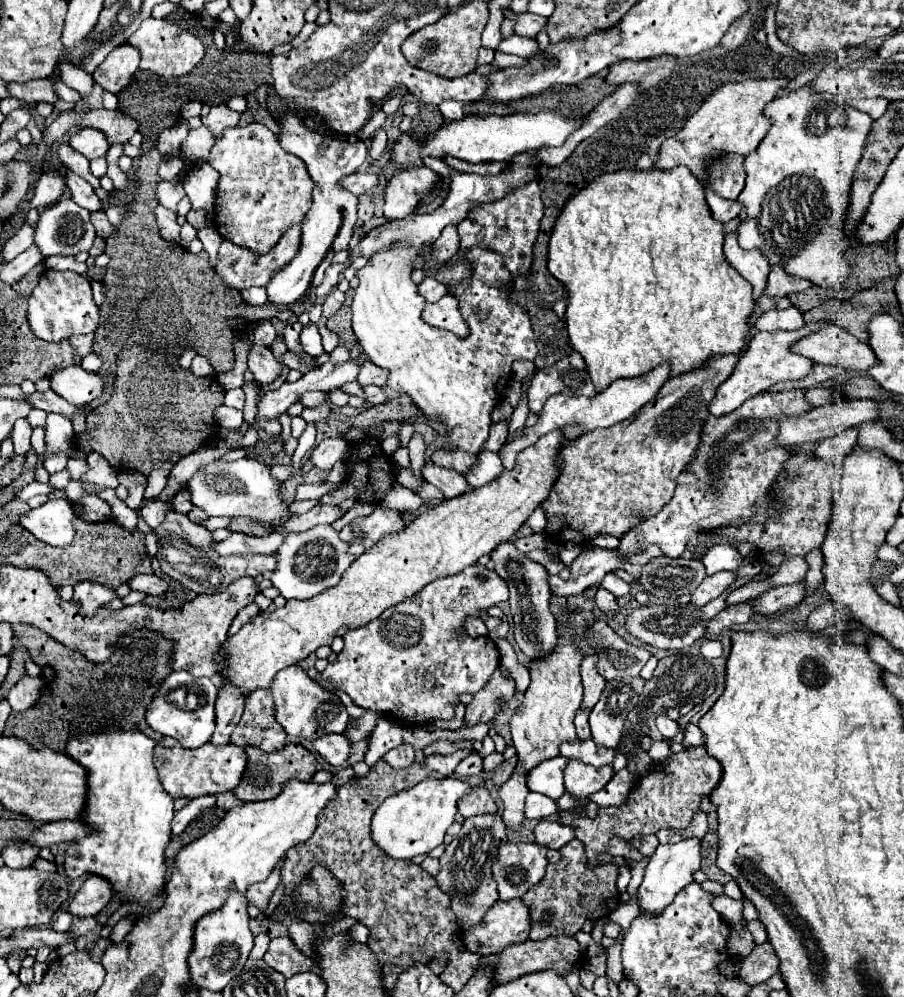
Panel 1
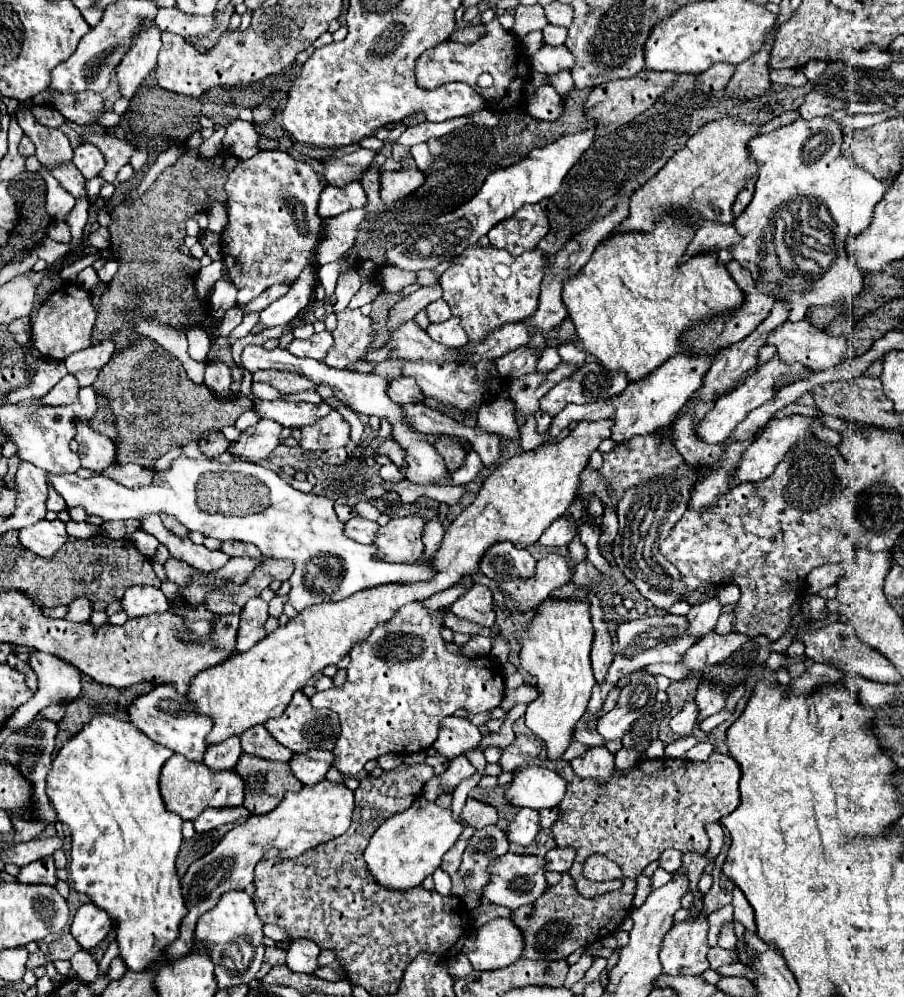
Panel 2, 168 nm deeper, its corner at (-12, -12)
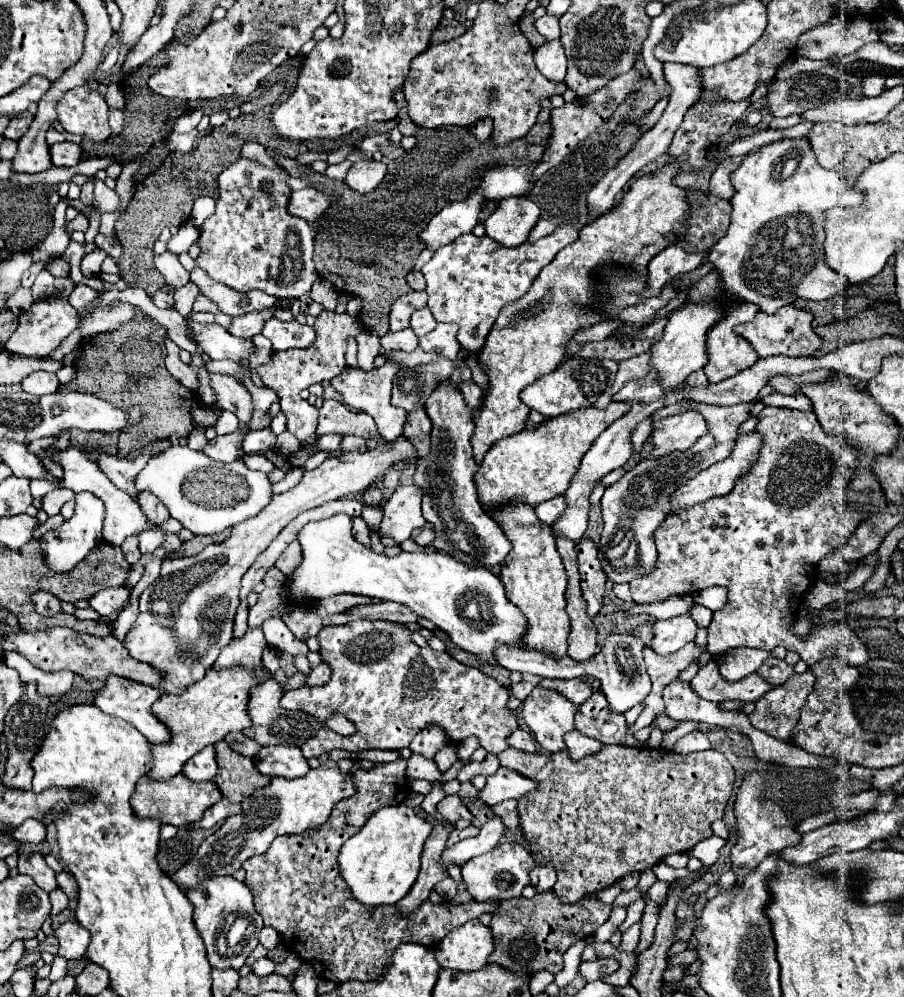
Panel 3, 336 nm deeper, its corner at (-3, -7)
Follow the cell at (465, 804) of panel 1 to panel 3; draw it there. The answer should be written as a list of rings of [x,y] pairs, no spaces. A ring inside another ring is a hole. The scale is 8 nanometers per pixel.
[[[445,796],[439,804],[437,804],[437,812],[451,824],[455,824],[459,818],[465,820],[473,820],[473,814],[463,806],[459,796]]]

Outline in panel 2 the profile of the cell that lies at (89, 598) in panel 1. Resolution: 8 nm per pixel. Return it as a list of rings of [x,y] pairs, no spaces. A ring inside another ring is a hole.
[[[78,597],[68,605],[68,613],[64,619],[68,621],[90,621],[92,615],[92,601],[88,601],[86,597]]]

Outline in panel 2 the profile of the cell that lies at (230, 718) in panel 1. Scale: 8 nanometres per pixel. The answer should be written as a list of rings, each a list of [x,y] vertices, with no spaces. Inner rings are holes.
[[[232,735],[222,743],[210,745],[208,753],[204,755],[204,763],[210,769],[234,769],[238,759],[242,755],[240,747],[240,735]]]

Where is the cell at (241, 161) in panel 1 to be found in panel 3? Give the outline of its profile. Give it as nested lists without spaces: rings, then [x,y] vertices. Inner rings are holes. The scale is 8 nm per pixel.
[[[241,158],[219,174],[221,198],[217,200],[215,214],[203,222],[201,238],[197,240],[201,250],[197,256],[197,266],[213,280],[219,280],[239,292],[263,290],[275,298],[289,300],[311,290],[313,282],[319,278],[313,262],[313,232],[305,220],[287,216],[287,208],[283,208],[283,204],[287,202],[287,192],[291,190],[285,184],[285,178],[289,178],[289,174],[283,168],[265,168],[247,158]]]

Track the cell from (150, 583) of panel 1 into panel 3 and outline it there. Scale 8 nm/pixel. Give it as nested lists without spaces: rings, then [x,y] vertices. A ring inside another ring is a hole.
[[[125,586],[105,588],[105,590],[99,590],[99,592],[89,600],[89,608],[93,608],[93,610],[95,610],[97,614],[101,614],[101,616],[109,616],[109,614],[117,612],[129,596],[131,596],[131,590],[127,590]]]

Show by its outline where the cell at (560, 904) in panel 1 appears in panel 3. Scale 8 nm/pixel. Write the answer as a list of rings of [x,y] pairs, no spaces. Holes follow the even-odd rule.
[[[553,890],[543,892],[543,894],[537,894],[537,896],[533,896],[531,900],[527,900],[527,898],[503,900],[501,906],[499,906],[499,912],[497,912],[497,914],[493,916],[493,920],[491,920],[491,934],[493,934],[493,940],[495,940],[495,950],[493,950],[491,956],[489,956],[489,964],[501,964],[501,968],[505,968],[505,970],[509,970],[509,972],[515,972],[515,974],[523,974],[523,972],[525,972],[525,974],[533,974],[533,972],[539,972],[539,970],[547,970],[547,972],[551,972],[551,974],[557,974],[557,972],[561,972],[561,968],[563,968],[563,954],[567,952],[567,948],[571,948],[577,940],[589,938],[589,936],[591,936],[591,934],[609,918],[609,914],[611,914],[611,906],[599,902],[595,896],[583,898],[581,904],[563,904],[563,902],[559,902],[559,898],[553,894]]]

